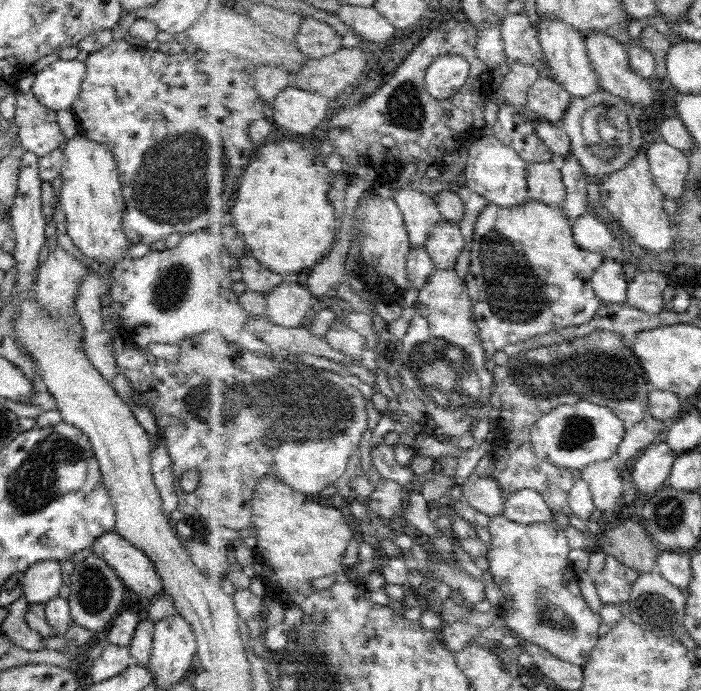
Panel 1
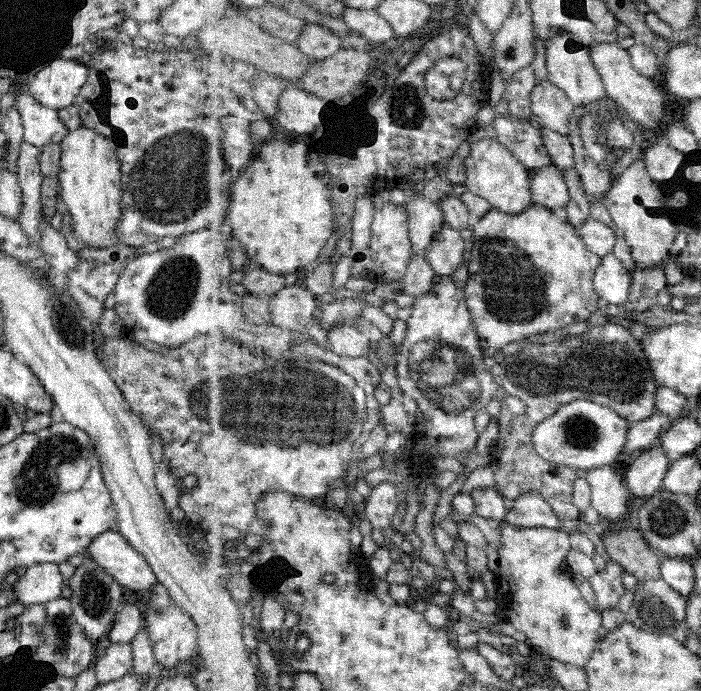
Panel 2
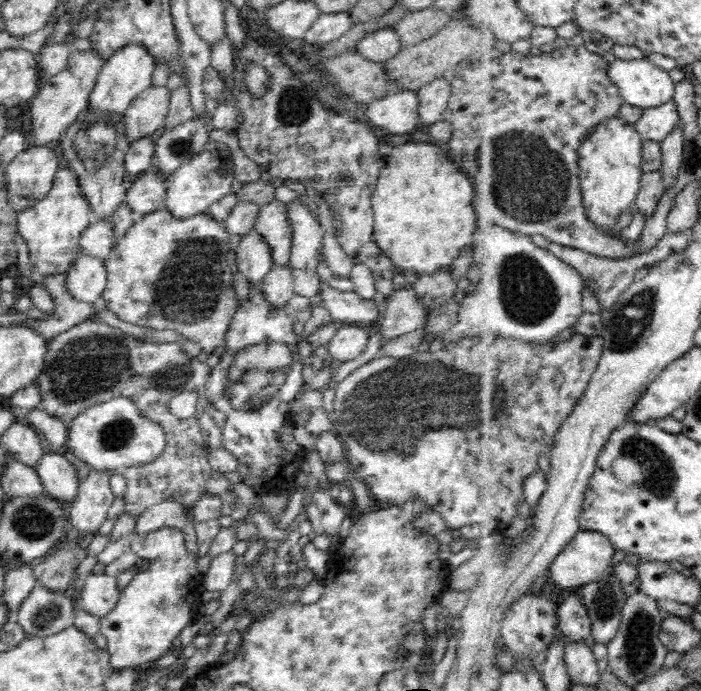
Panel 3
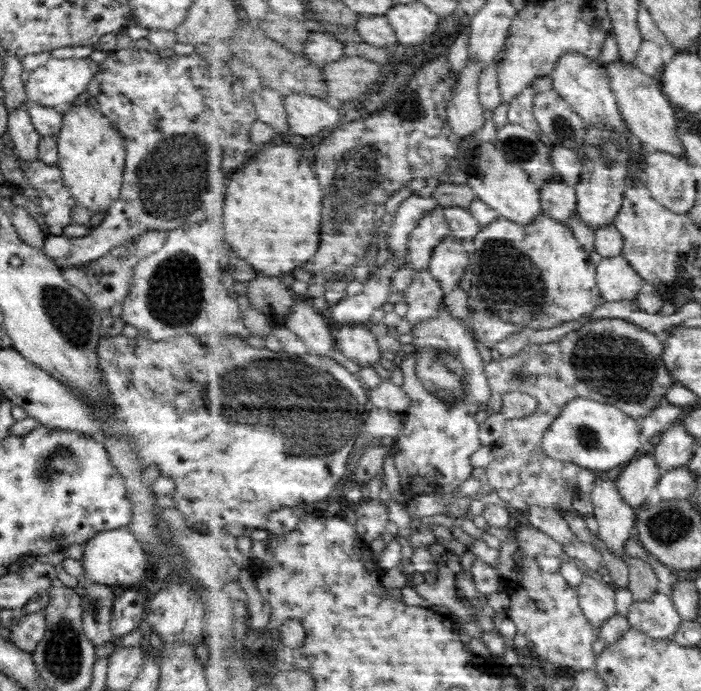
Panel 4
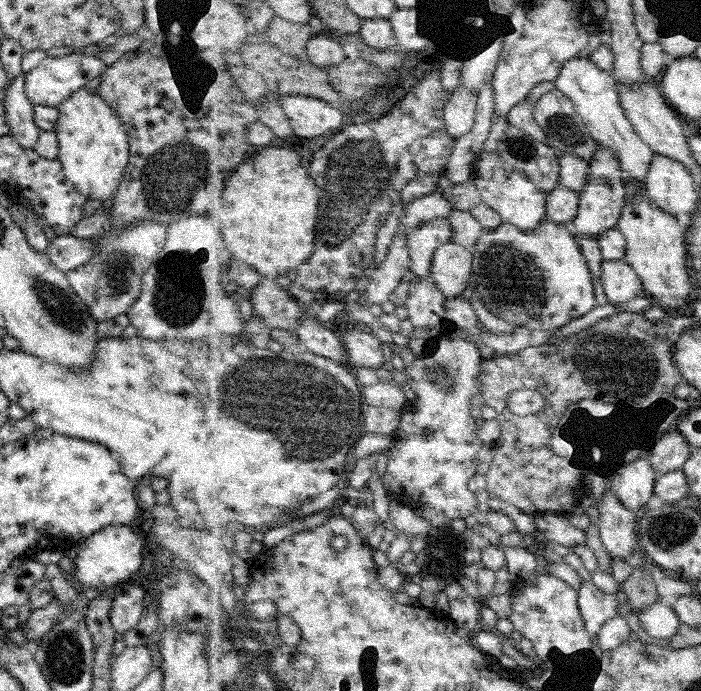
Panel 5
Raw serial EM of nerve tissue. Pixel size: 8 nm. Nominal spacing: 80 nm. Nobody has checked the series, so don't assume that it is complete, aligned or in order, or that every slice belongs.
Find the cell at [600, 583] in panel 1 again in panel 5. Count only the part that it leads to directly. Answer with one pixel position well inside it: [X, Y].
[597, 608]

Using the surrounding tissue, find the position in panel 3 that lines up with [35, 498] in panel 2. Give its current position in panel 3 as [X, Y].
[665, 498]

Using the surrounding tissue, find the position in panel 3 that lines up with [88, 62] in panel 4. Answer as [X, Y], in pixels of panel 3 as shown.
[612, 62]

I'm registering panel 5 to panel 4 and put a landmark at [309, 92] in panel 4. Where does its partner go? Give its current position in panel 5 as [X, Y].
[309, 92]

